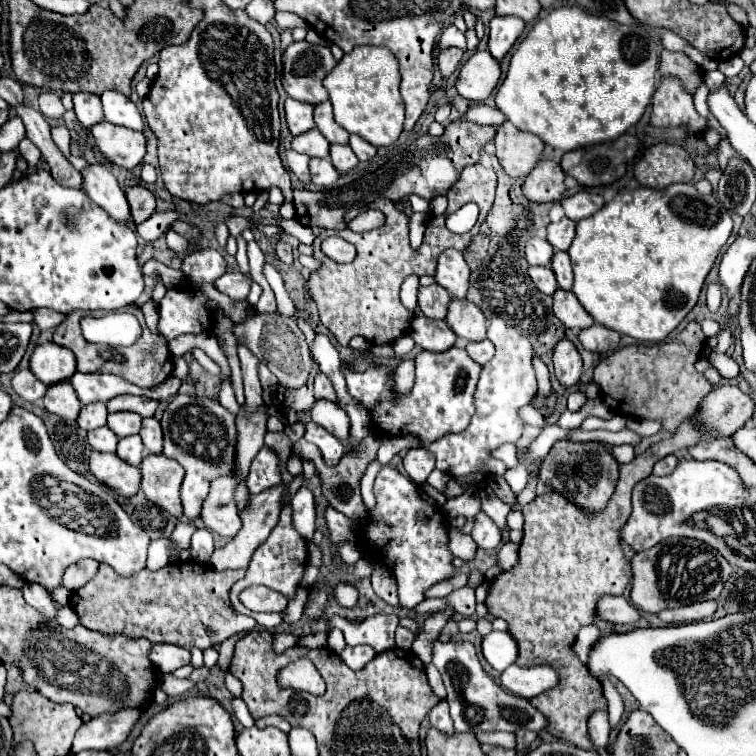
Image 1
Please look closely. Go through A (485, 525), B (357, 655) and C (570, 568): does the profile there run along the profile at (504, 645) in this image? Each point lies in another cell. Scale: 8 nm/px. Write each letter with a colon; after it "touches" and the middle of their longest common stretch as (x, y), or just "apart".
A: apart
B: apart
C: touches (510, 634)

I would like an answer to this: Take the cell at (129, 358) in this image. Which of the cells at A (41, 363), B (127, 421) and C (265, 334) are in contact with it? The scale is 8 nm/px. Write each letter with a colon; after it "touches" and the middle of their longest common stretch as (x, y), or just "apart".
A: touches (69, 349)
B: apart
C: apart

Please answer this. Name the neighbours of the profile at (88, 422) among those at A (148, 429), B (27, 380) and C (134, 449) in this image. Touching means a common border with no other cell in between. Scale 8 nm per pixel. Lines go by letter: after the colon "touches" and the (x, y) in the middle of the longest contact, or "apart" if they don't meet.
A: apart
B: apart
C: apart

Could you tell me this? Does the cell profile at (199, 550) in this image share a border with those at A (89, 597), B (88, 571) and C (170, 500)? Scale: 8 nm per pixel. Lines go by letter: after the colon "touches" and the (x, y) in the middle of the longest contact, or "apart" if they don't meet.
A: touches (200, 563)
B: apart
C: apart

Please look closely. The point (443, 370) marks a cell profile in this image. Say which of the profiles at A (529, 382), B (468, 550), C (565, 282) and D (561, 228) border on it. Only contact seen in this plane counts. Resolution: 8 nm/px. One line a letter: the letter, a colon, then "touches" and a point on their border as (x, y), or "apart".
A: touches (470, 419)
B: apart
C: apart
D: apart

